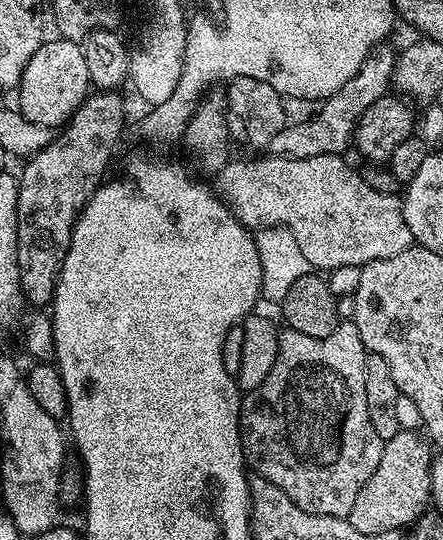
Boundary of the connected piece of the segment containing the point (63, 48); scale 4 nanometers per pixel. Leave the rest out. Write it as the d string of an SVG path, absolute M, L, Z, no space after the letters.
M60 38L46 39L22 72L17 87L17 108L29 122L39 127L52 130L61 128L87 98L91 90L90 83L91 77L89 68L86 67L82 45Z

